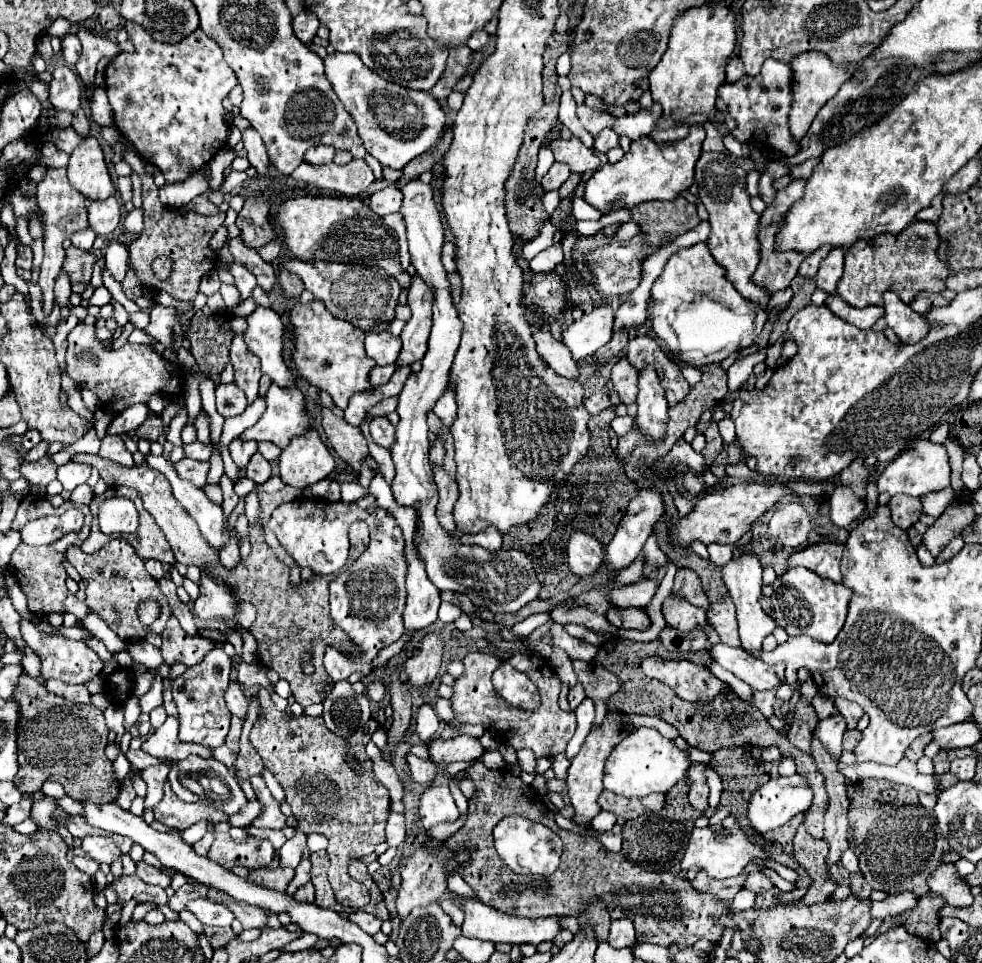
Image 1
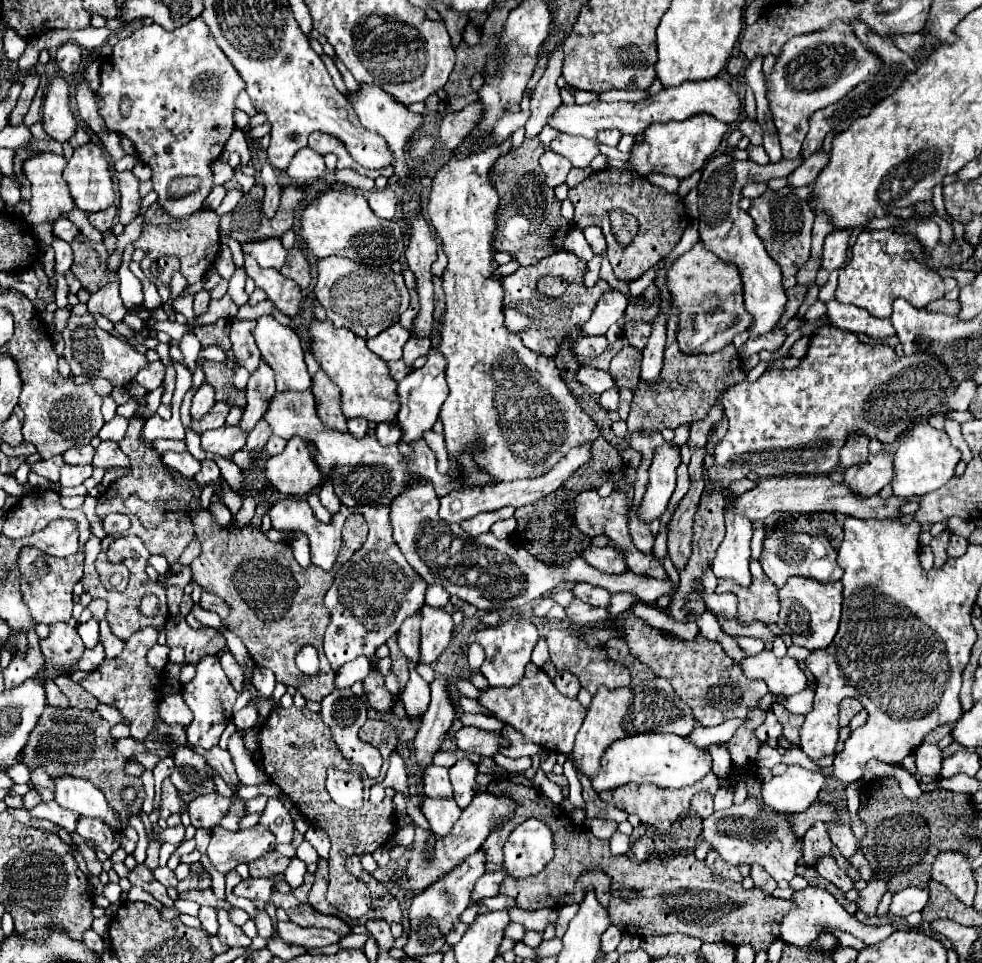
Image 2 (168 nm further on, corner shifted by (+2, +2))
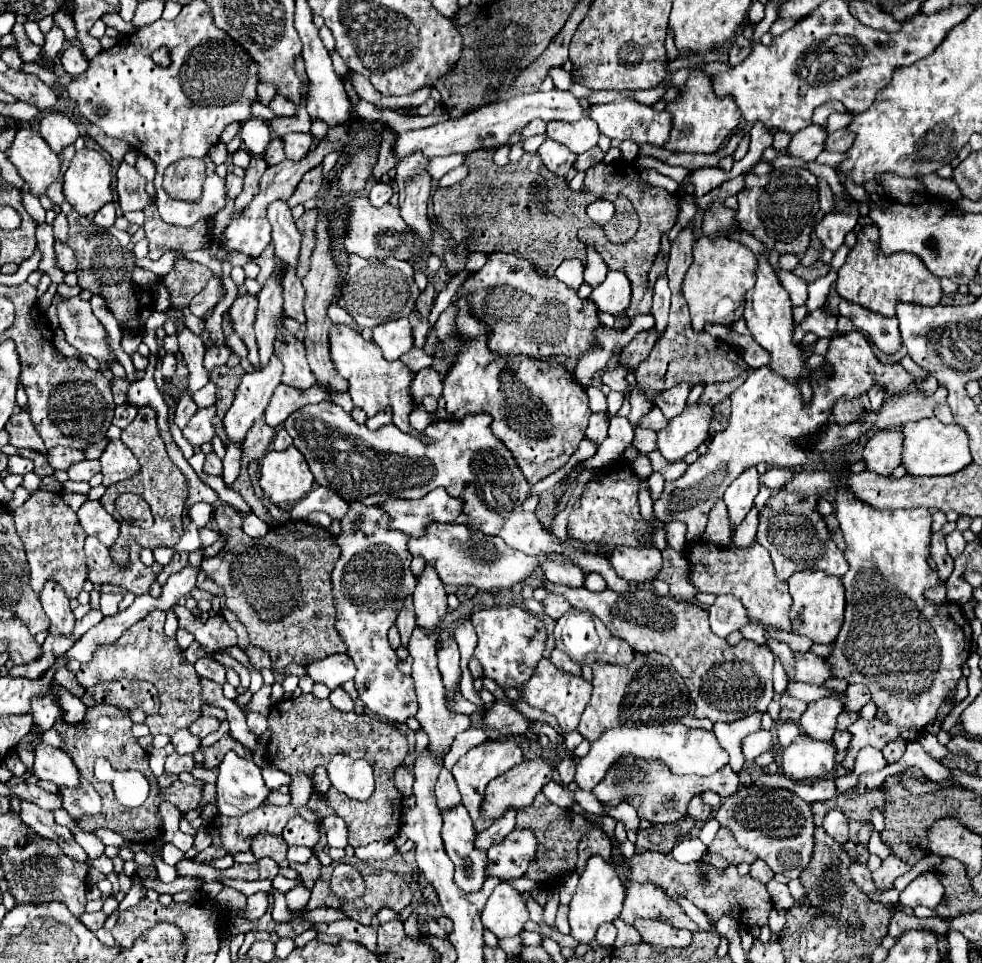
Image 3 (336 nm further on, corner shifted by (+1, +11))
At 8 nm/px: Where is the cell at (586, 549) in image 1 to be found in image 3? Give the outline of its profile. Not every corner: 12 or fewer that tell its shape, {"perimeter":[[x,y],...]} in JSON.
{"perimeter":[[615,547],[609,563],[627,581],[661,569],[655,547]]}

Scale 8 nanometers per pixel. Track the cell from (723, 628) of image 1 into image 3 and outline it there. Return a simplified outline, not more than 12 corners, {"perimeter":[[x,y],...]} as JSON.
{"perimeter":[[759,543],[691,547],[701,593],[731,593],[749,617],[789,629],[791,595]]}

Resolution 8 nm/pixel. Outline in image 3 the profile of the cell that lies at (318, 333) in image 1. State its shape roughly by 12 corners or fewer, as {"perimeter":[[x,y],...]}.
{"perimeter":[[333,325],[329,353],[367,417],[391,407],[411,433],[409,371],[371,339]]}

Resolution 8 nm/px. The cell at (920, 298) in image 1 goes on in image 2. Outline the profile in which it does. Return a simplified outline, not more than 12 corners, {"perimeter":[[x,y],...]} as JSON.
{"perimeter":[[936,300],[928,304],[928,312],[958,314],[960,302]]}

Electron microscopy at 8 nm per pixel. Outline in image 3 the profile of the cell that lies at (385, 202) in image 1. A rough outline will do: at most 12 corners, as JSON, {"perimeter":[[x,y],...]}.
{"perimeter":[[375,183],[369,201],[375,207],[389,203],[393,195],[387,183]]}

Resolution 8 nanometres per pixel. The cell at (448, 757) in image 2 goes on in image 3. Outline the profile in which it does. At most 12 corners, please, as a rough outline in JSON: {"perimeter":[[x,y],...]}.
{"perimeter":[[483,729],[456,735],[443,765],[451,771],[469,747],[487,741]]}

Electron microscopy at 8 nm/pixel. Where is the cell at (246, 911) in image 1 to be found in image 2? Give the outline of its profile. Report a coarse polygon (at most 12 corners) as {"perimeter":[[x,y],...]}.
{"perimeter":[[210,888],[178,894],[206,906],[232,908],[226,900],[218,900]]}

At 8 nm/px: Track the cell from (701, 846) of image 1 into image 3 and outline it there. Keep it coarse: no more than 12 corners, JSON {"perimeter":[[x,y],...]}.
{"perimeter":[[745,787],[717,807],[739,847],[797,879],[811,859],[811,807]]}

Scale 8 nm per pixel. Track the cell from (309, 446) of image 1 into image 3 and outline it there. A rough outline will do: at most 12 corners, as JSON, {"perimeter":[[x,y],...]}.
{"perimeter":[[293,445],[261,459],[259,485],[275,505],[299,501],[313,483]]}

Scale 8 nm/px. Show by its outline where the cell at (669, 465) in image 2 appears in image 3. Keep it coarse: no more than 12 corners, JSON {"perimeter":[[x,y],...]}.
{"perimeter":[[699,403],[657,431],[657,451],[683,461],[709,437],[713,409]]}

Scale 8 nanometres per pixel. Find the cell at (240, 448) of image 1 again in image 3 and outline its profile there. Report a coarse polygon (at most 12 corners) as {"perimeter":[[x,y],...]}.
{"perimeter":[[273,273],[259,293],[255,321],[259,371],[269,365],[281,315],[281,285]]}

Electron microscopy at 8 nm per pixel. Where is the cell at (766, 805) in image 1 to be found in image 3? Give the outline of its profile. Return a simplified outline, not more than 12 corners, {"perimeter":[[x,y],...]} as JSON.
{"perimeter":[[799,735],[781,773],[809,783],[835,767],[835,745]]}

